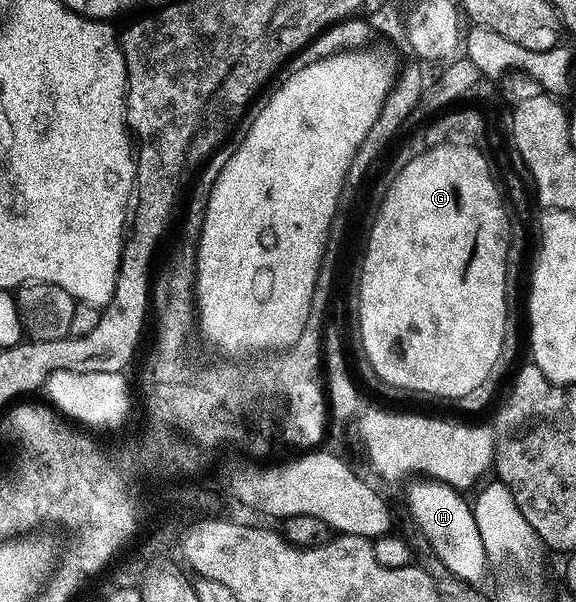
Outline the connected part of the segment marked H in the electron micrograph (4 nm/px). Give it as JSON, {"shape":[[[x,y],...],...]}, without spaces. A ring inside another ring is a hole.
{"shape":[[[432,479],[412,480],[407,491],[409,511],[418,527],[431,545],[430,552],[440,559],[457,578],[469,585],[480,586],[487,575],[489,552],[477,528],[472,504],[460,490],[449,484]]]}

